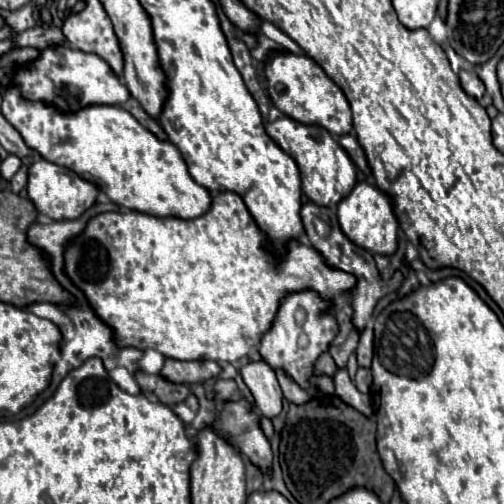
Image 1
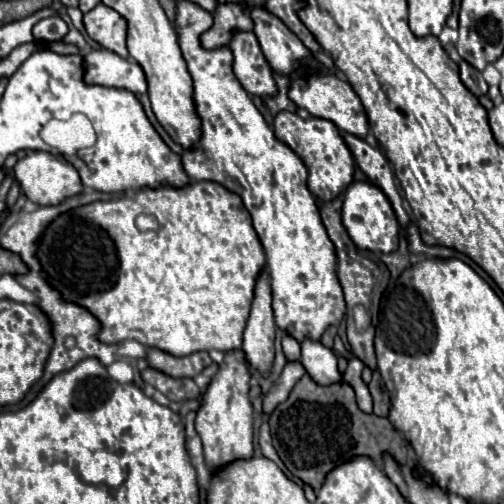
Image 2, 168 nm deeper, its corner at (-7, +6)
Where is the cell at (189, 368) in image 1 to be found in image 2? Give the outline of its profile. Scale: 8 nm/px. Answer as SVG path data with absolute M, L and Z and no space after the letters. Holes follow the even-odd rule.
M152 348L148 352L148 364L172 378L194 378L198 376L206 366L212 364L212 358L208 352L194 352L190 356L172 356L168 352L162 352L158 348Z

